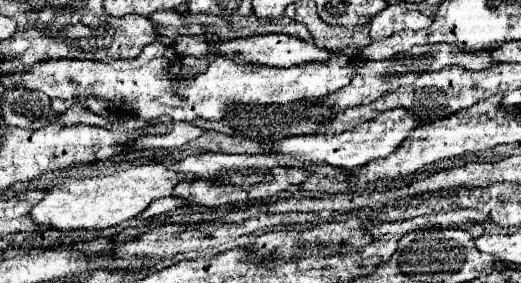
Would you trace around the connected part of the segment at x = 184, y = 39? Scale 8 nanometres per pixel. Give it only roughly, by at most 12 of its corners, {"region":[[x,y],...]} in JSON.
{"region":[[178,36],[172,48],[178,56],[214,60],[204,36]]}

